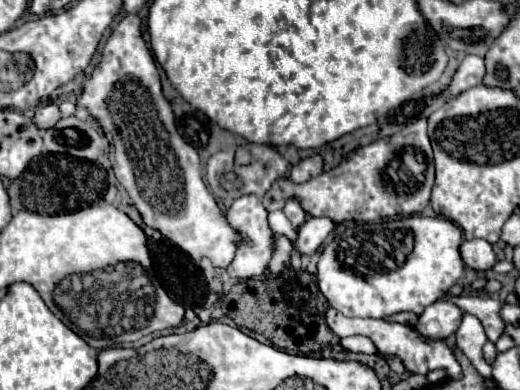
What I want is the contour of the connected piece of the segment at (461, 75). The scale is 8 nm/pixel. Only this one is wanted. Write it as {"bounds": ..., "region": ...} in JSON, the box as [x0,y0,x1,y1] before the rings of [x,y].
{"bounds":[446,55,486,97],"region":[[[466,55],[446,91],[448,91],[452,97],[456,97],[456,95],[460,95],[462,91],[480,85],[484,73],[486,73],[484,59],[478,57],[478,55]]]}

